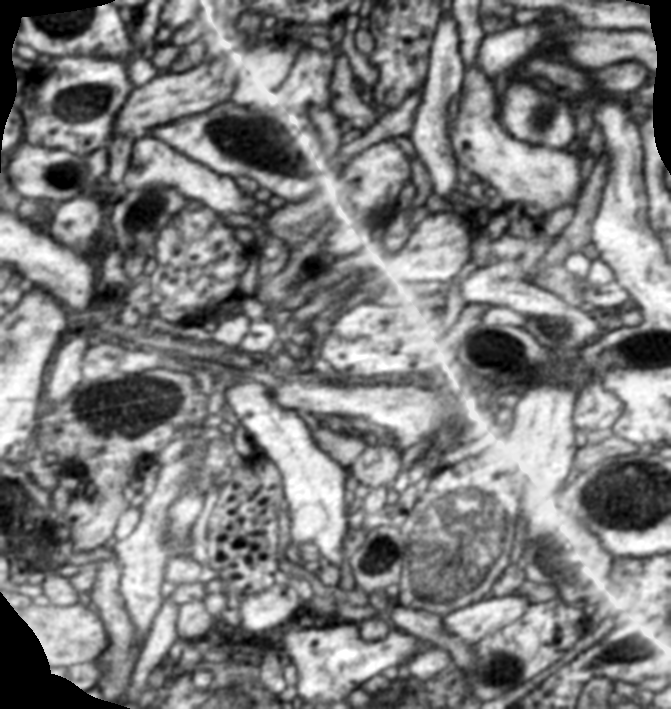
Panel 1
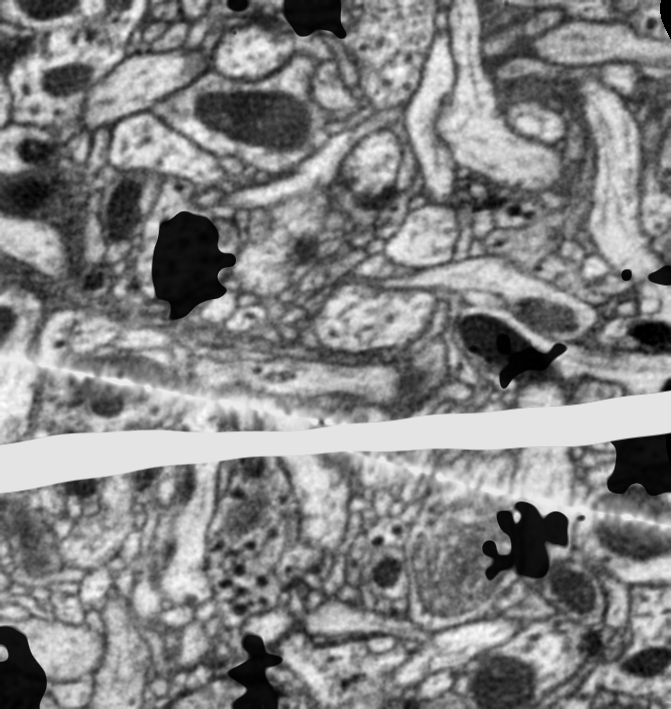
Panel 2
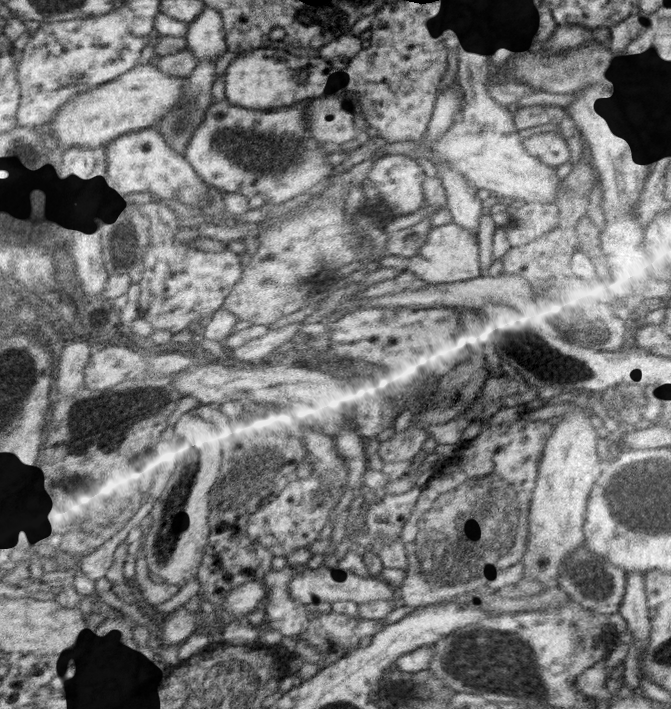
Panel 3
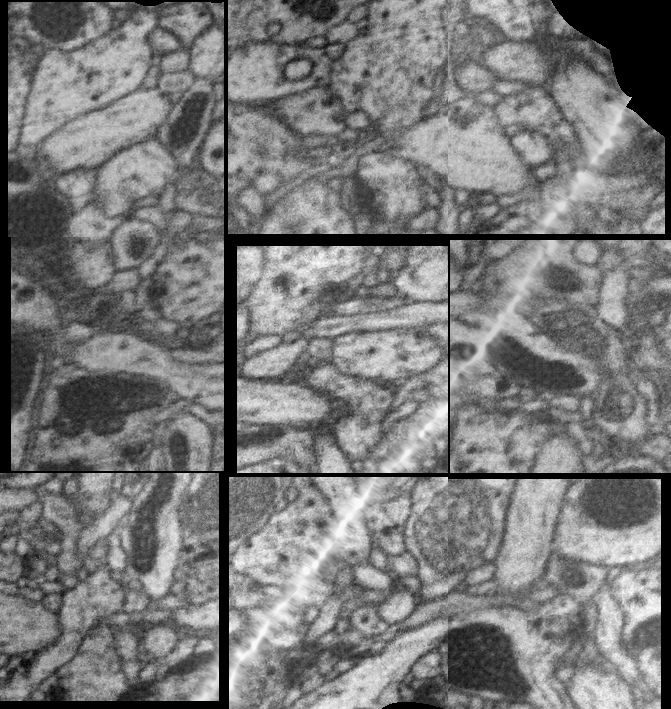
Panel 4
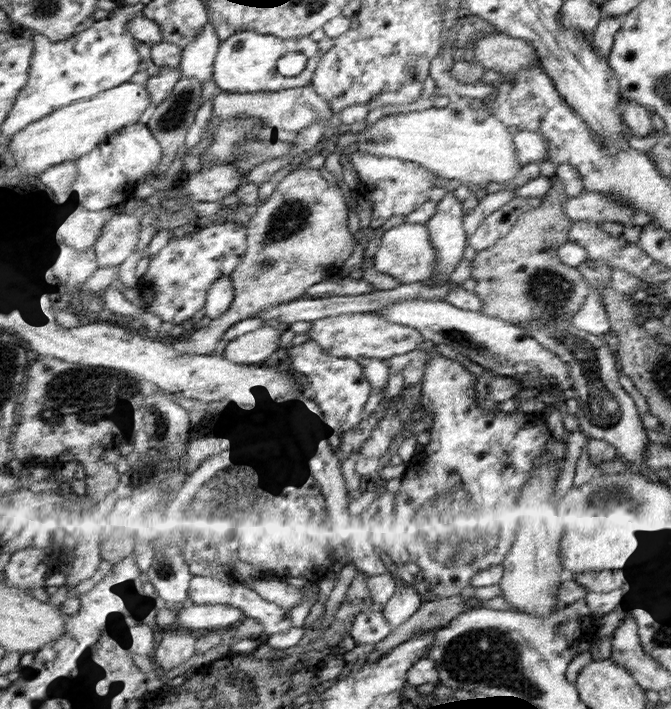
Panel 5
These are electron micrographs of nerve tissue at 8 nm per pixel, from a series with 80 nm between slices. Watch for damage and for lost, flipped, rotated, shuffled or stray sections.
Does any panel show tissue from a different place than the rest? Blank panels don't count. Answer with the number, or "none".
none

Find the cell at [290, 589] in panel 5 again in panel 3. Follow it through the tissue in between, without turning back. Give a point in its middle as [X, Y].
[323, 585]

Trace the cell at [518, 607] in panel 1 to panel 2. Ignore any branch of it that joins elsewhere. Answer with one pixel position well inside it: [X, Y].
[450, 650]

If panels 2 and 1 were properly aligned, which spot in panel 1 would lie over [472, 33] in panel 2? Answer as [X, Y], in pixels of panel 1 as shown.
[477, 35]

